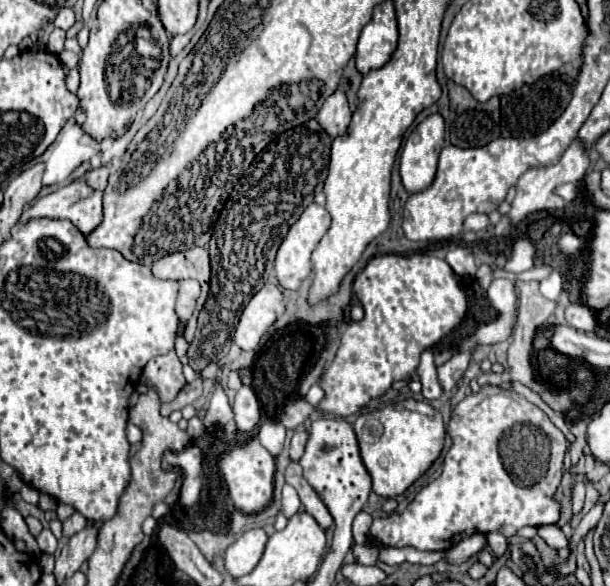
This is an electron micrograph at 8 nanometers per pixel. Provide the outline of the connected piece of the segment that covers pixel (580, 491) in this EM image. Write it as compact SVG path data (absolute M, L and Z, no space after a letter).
M578 483L574 487L573 493L574 494L572 498L572 507L573 507L573 513L574 515L576 515L581 511L584 505L586 496L585 485L583 483Z

